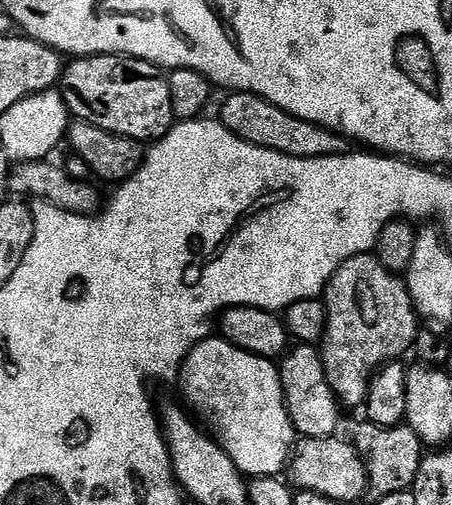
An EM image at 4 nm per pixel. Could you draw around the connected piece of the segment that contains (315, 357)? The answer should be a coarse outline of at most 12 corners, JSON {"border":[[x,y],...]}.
{"border":[[287,349],[278,375],[295,435],[335,437],[340,403],[321,349]]}

